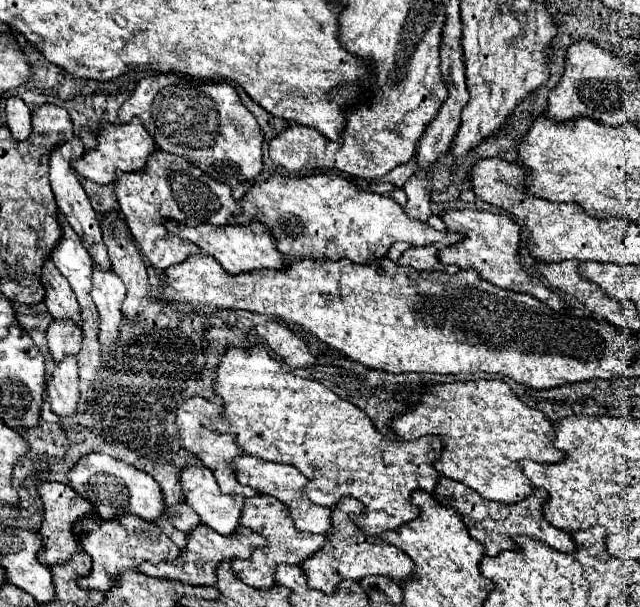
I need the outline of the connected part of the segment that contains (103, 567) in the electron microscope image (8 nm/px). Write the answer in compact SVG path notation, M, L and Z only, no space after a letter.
M120 515L120 519L80 519L76 523L76 539L80 539L82 549L92 557L92 569L88 575L78 579L82 589L98 589L108 591L114 585L114 577L120 569L136 569L142 559L150 563L160 563L166 559L176 559L180 549L162 533L162 529L154 523L144 523L144 519L136 519L136 515Z

